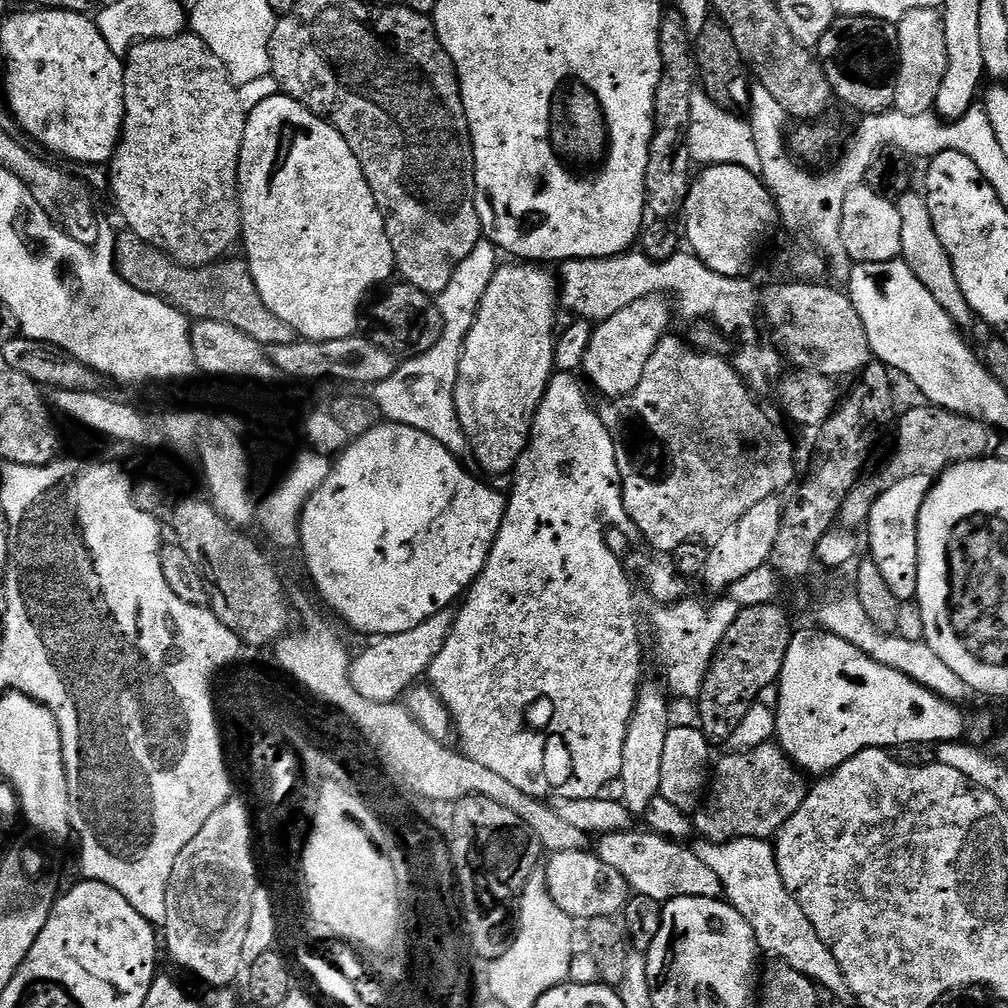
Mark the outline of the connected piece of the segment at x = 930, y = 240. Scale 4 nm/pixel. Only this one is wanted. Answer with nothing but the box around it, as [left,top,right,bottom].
[894,190,978,334]

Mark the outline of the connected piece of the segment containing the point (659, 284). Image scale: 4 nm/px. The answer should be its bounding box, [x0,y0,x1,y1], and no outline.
[558,250,781,389]

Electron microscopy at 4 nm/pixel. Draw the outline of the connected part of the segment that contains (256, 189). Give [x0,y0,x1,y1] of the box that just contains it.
[238,94,396,340]

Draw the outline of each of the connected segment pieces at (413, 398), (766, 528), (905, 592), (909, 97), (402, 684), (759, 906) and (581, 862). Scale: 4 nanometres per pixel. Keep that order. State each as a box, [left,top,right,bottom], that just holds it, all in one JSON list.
[[374,238,498,458],[702,495,784,590],[866,474,933,601],[894,8,946,115],[350,610,454,704],[695,840,850,1001],[542,850,630,922]]

